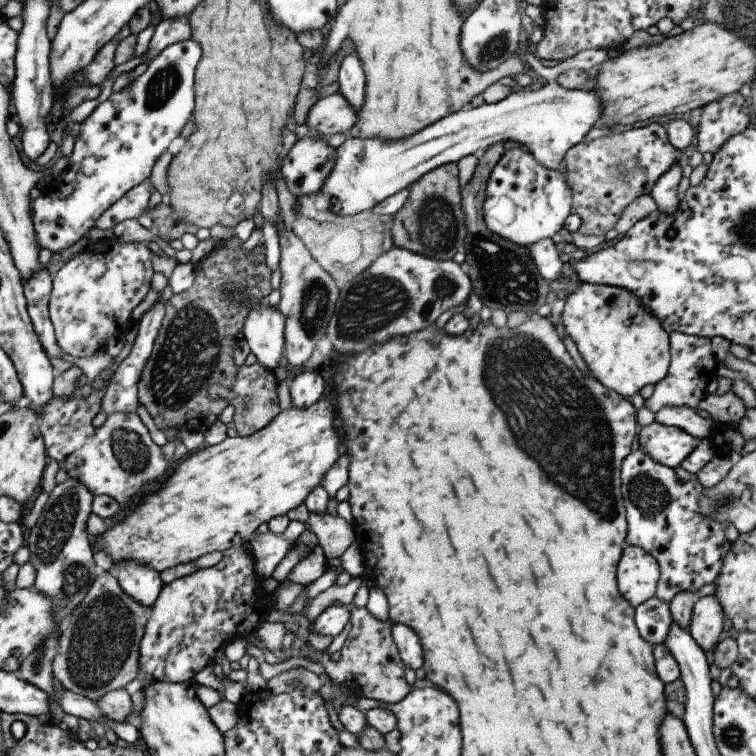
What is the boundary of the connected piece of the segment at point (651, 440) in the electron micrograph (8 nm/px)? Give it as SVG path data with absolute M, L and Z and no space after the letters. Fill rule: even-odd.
M653 423L637 432L639 448L656 462L676 468L692 452L700 439L691 437L680 428Z

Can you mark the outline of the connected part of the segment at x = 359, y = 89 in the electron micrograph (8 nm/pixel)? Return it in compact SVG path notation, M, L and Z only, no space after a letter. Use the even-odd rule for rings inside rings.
M356 53L348 55L341 62L337 82L337 92L344 95L350 106L359 113L365 103L365 72Z

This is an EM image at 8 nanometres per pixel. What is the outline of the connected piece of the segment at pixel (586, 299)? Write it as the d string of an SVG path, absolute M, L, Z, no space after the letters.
M573 283L563 297L565 305L561 315L565 330L576 344L591 375L605 387L630 399L646 384L655 385L666 376L671 361L669 333L632 291L594 283Z

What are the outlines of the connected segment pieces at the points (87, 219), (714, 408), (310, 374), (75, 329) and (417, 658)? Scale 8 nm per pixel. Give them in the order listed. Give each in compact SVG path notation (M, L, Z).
M192 38L167 46L148 63L148 69L142 75L124 89L113 92L80 123L69 157L69 167L63 172L61 179L63 186L60 190L43 190L43 194L32 202L31 219L40 249L49 248L50 252L56 253L70 248L95 226L96 219L107 208L120 200L131 188L150 178L158 156L170 148L182 127L192 119L196 100L195 70L201 54L200 45Z
M731 390L721 396L707 393L697 408L700 412L706 410L713 422L723 425L738 425L747 411L742 400Z
M305 370L296 375L289 390L292 407L307 409L323 396L326 382L322 379L319 370Z
M112 236L90 243L83 252L79 253L77 256L74 256L74 258L60 268L60 270L56 273L56 276L53 278L53 289L49 300L49 317L55 330L55 337L58 346L64 352L71 354L74 358L91 357L94 353L105 349L108 340L110 340L112 336L125 336L126 330L130 328L130 325L133 322L132 310L134 310L134 307L138 306L138 304L146 298L146 294L148 294L148 290L151 288L150 281L152 275L154 274L151 261L151 247L151 245L146 243L123 243L120 242L115 236Z
M394 622L391 628L404 666L418 670L423 667L423 648L419 636L409 626Z

